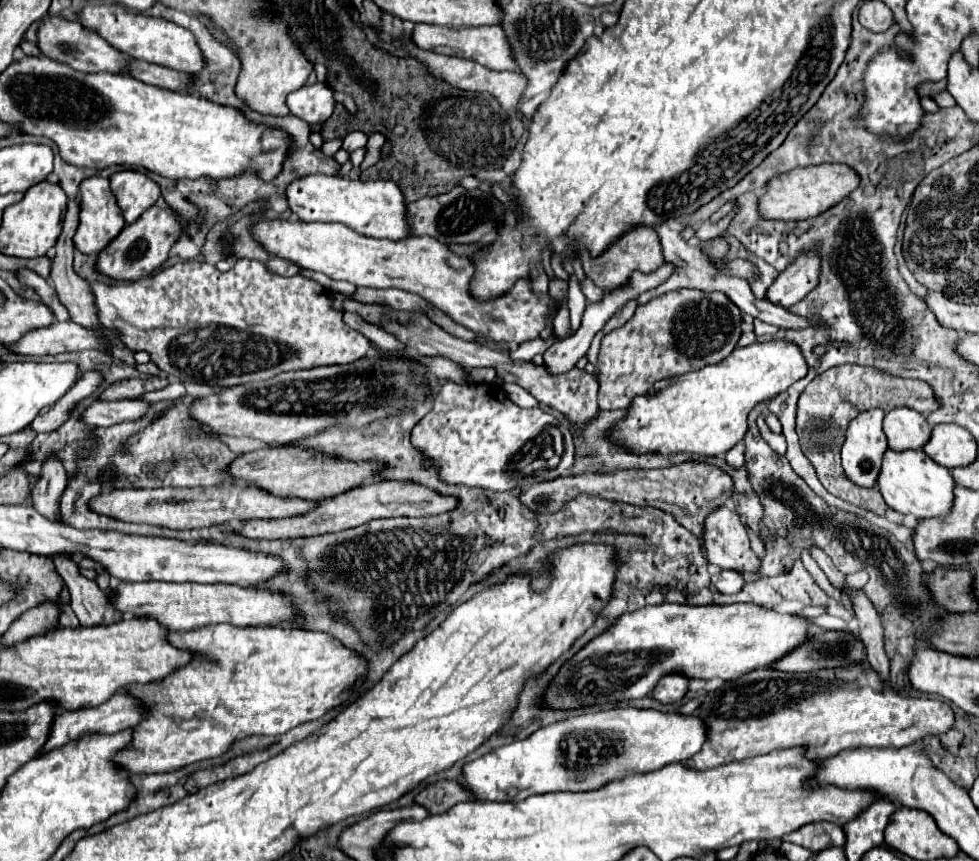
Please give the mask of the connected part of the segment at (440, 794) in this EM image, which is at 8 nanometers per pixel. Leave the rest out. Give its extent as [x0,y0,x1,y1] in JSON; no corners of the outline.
[414,780,474,814]

